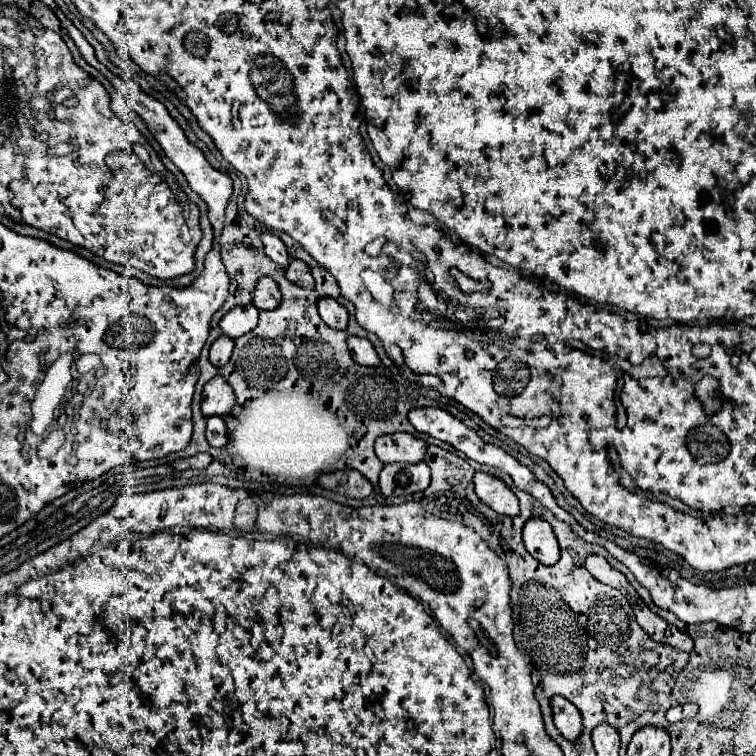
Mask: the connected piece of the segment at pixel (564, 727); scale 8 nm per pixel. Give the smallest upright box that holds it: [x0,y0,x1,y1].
[551,696,583,740]

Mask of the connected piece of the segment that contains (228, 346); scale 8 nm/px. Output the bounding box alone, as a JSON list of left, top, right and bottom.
[209,336,233,368]

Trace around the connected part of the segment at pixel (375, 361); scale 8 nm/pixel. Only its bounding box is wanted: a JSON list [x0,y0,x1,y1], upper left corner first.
[347,336,381,366]

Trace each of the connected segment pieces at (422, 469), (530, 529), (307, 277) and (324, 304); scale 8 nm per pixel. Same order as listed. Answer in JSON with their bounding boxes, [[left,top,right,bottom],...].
[[379,462,431,496],[523,518,559,566],[285,260,315,290],[317,298,349,330]]

